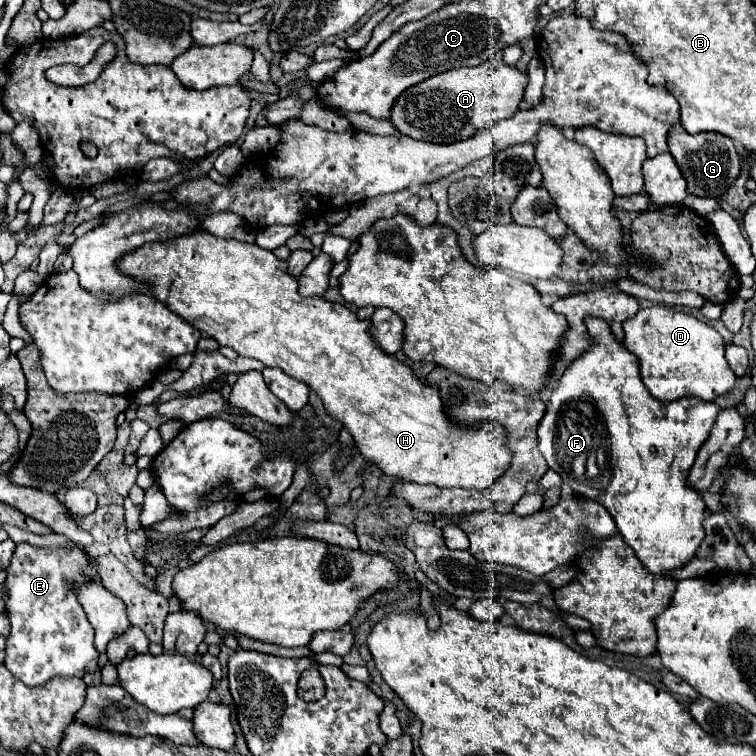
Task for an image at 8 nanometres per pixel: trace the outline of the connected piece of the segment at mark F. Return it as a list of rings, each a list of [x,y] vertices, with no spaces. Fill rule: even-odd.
[[[588,318],[586,326],[594,338],[594,346],[568,366],[564,378],[554,388],[538,426],[538,450],[548,466],[562,476],[564,484],[584,498],[600,502],[610,512],[624,542],[648,572],[668,576],[668,572],[688,564],[704,540],[706,506],[702,494],[688,490],[686,478],[720,406],[694,398],[676,402],[652,398],[640,378],[640,360],[612,338],[608,324],[600,318]]]

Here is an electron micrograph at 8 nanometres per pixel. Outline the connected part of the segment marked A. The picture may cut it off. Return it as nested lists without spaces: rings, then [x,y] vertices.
[[[488,60],[474,68],[458,68],[436,74],[408,88],[392,106],[390,122],[394,128],[414,140],[432,144],[454,144],[470,138],[476,130],[516,114],[524,96],[528,78],[504,62]]]

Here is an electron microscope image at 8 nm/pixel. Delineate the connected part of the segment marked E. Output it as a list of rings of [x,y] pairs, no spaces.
[[[28,544],[16,546],[16,552],[12,556],[10,568],[6,570],[6,586],[8,586],[8,602],[6,602],[6,614],[10,618],[12,630],[6,642],[6,658],[4,666],[10,670],[14,678],[24,682],[26,686],[40,686],[52,678],[64,678],[64,676],[76,676],[84,678],[86,674],[92,674],[98,670],[98,650],[94,648],[94,630],[90,622],[86,620],[84,610],[78,606],[76,596],[70,588],[70,582],[88,582],[92,580],[88,558],[84,556],[84,550],[80,554],[60,554],[60,550],[36,550]]]

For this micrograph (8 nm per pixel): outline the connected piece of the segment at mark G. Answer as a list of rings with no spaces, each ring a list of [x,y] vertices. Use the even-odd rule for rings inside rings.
[[[678,124],[668,132],[668,148],[688,182],[688,192],[694,196],[720,198],[740,176],[740,156],[734,142],[722,134],[688,134]]]

